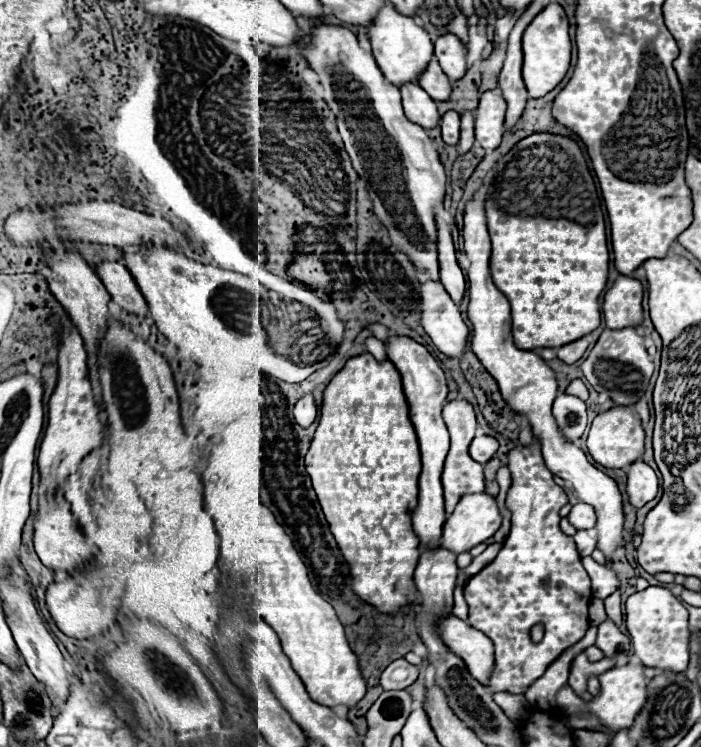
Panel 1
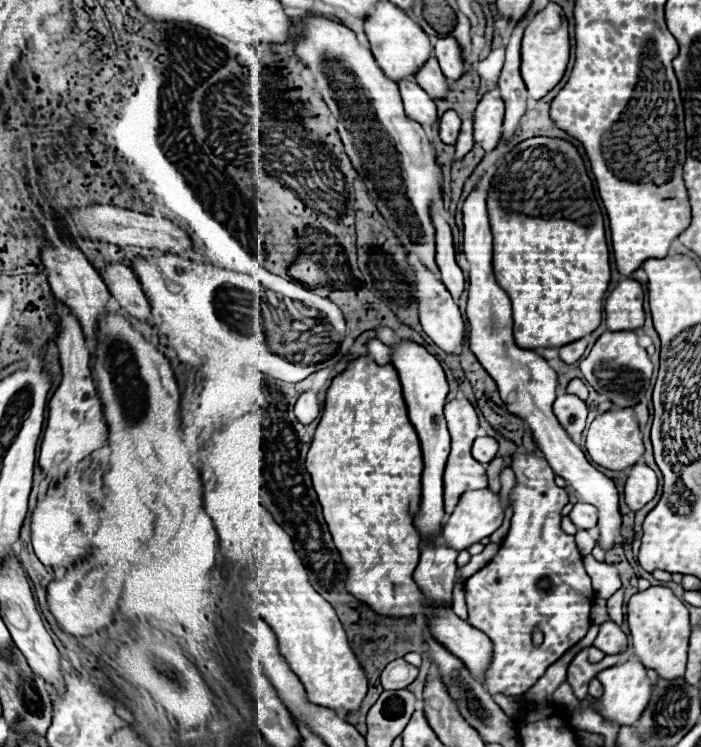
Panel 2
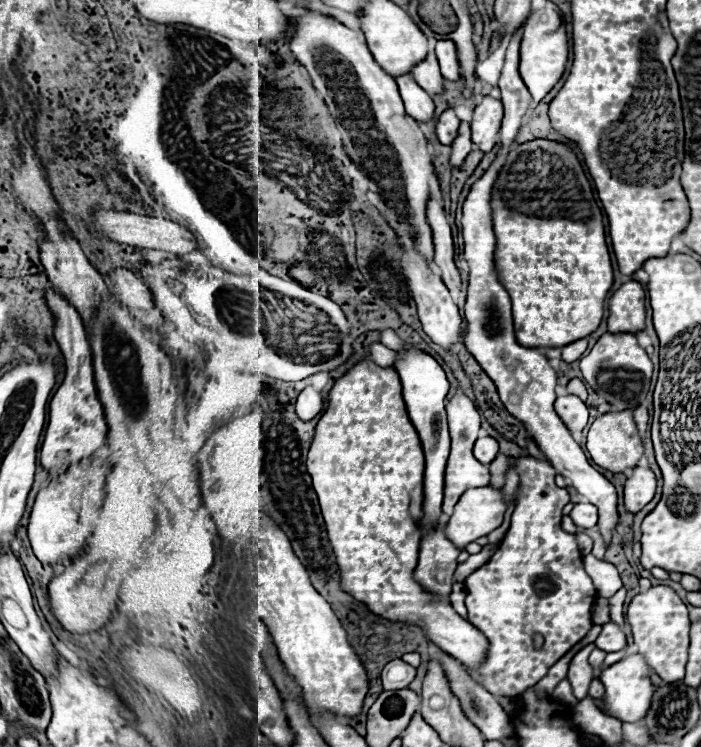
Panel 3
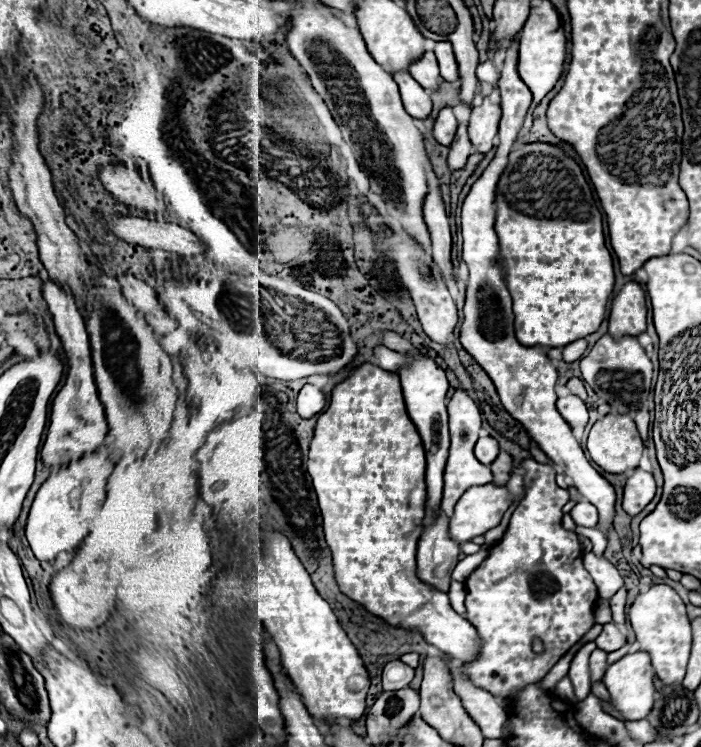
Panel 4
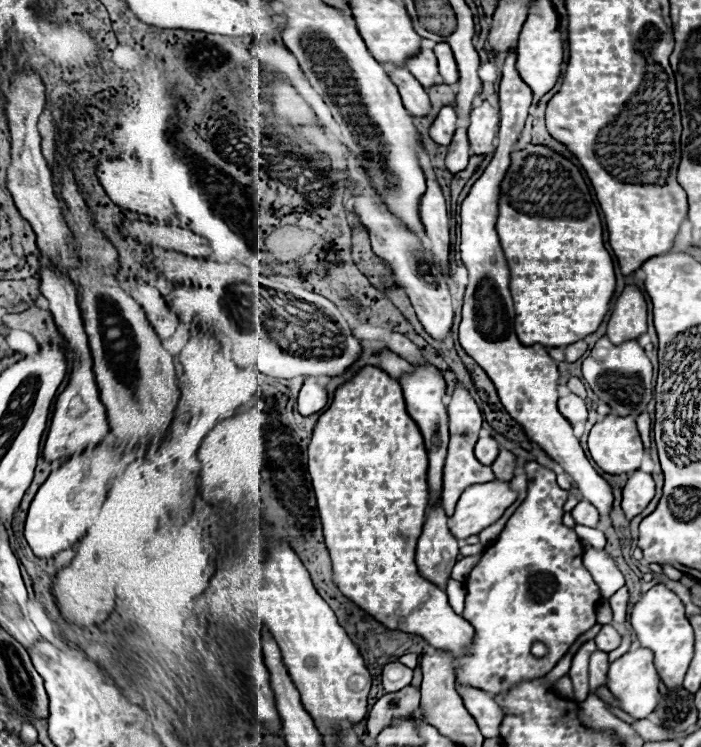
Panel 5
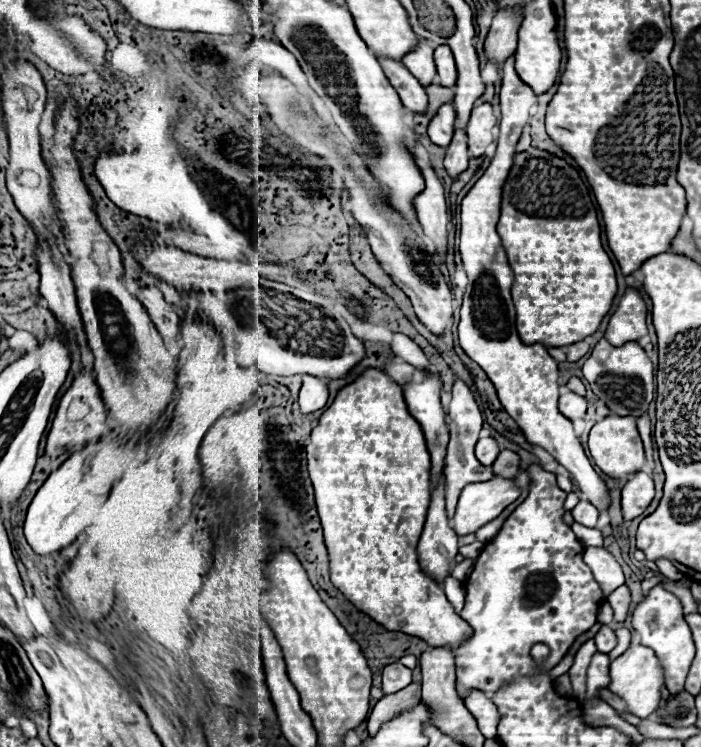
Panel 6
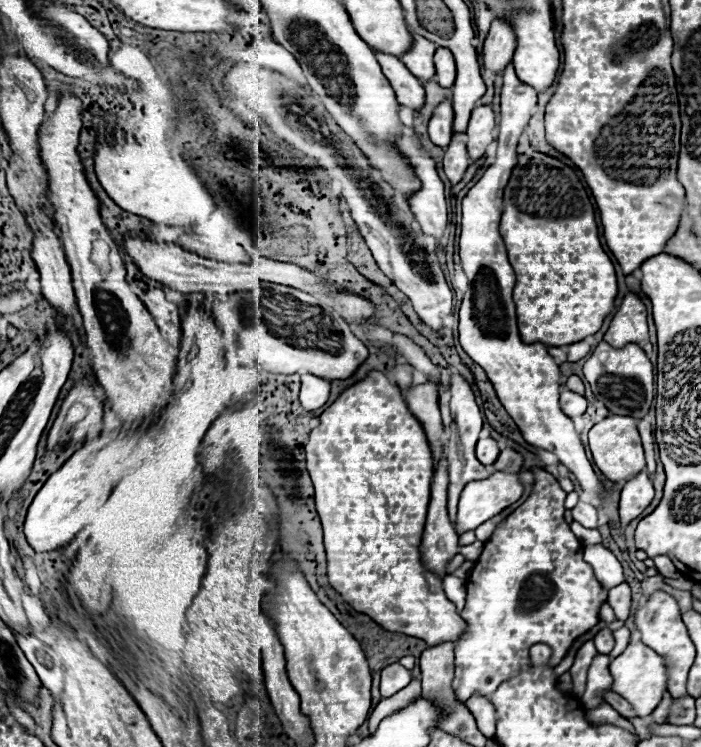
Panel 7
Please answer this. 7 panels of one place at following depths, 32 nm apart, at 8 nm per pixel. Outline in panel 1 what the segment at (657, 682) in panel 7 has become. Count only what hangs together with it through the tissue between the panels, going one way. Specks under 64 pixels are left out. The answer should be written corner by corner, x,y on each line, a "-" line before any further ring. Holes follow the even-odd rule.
626,664
626,666
614,666
606,672
600,674
600,696
592,698
590,702
584,702
582,698
578,698
570,686
564,686
562,692
558,692
556,702
558,706
562,706
562,710
568,716
576,716
576,714
584,714
590,712
594,716
600,718
600,724
620,730
620,728
630,728
630,724
634,724
634,716
638,716
638,710
642,710
642,704
646,702
646,676
644,676
644,666
636,666
636,664

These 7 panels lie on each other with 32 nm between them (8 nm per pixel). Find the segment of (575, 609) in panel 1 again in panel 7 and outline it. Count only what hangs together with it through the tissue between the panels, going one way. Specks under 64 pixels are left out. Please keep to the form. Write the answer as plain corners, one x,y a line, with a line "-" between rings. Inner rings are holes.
546,470
532,472
536,486
530,498
496,526
466,582
466,606
460,612
466,630
456,640
452,680
454,696
462,704
474,694
492,694
512,672
528,670
528,650
538,642
554,650
550,666
558,664
572,642
600,622
600,606
608,600
606,588
582,558
584,544
564,520
566,492

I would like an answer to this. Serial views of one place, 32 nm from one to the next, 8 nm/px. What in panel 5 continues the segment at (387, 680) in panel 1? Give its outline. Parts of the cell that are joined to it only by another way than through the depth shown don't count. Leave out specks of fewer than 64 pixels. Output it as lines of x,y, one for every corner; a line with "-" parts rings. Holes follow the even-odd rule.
392,662
392,664
384,666
384,672
382,672
384,692
398,692
398,690
406,688
410,684
410,680
412,680
412,670
406,668
404,664

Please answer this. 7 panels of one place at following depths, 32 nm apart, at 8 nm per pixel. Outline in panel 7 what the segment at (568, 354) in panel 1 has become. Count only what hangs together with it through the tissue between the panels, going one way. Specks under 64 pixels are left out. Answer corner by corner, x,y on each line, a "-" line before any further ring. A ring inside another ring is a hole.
580,340
580,342
570,344
566,350
568,350
568,362
578,362
578,360
582,360
586,354
590,354
592,346
590,346
586,340

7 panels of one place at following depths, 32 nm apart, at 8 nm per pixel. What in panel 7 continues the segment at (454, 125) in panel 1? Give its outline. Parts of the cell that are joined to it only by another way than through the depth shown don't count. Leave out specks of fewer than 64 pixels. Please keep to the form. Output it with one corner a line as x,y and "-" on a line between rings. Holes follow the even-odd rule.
444,100
442,104
438,104
438,108
434,110
434,114
430,118
430,126
428,126
430,140
436,146
444,148
444,146
450,144
450,138
452,138
452,118
454,118
452,102

